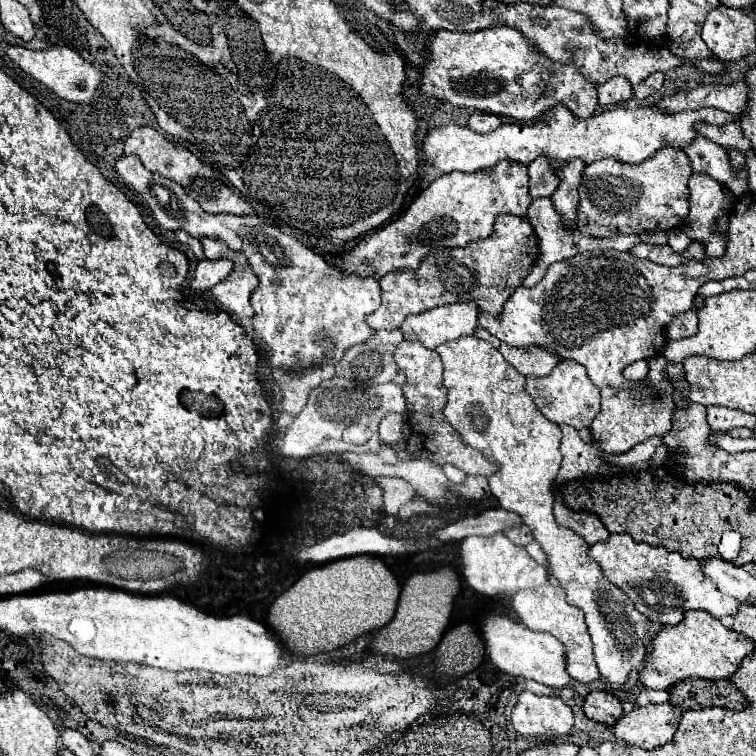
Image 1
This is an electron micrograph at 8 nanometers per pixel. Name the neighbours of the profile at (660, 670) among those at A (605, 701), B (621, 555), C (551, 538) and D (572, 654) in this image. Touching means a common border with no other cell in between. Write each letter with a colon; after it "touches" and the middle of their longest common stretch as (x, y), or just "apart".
A: apart
B: touches (693, 609)
C: touches (642, 661)
D: apart

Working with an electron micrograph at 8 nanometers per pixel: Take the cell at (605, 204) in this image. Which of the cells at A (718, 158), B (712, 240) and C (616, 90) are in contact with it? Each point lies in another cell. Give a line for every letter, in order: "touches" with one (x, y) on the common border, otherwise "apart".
A: touches (688, 159)
B: touches (688, 199)
C: apart

